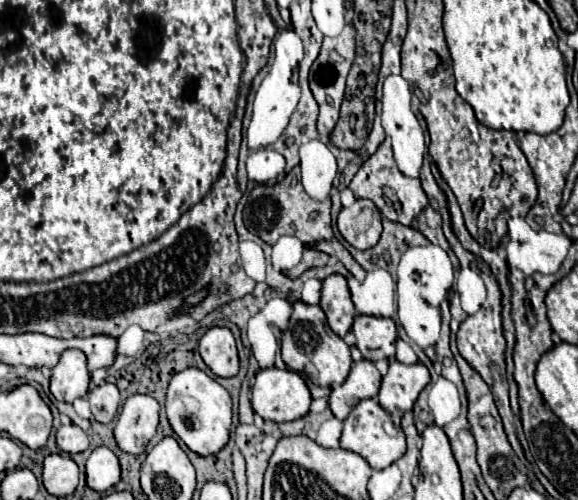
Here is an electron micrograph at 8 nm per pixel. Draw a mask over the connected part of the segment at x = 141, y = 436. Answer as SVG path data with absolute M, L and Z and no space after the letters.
M145 394L129 396L115 424L115 440L123 452L141 454L159 424L159 404Z

